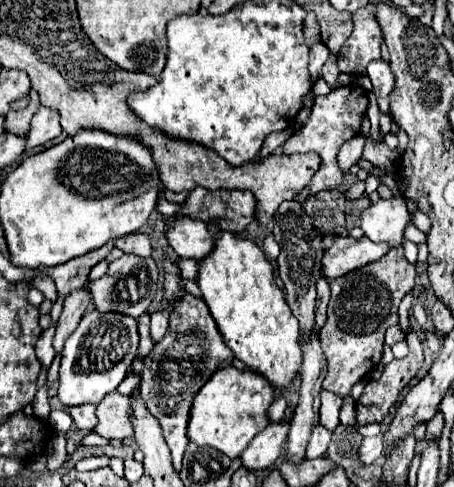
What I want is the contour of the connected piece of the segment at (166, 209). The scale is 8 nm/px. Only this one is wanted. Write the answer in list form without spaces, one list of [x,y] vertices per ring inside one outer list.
[[[161,194],[159,196],[159,204],[157,204],[157,212],[161,214],[161,216],[171,216],[171,214],[175,214],[177,210],[179,210],[181,206],[179,204],[175,204],[175,202],[167,202],[167,198],[165,198],[165,194]]]

